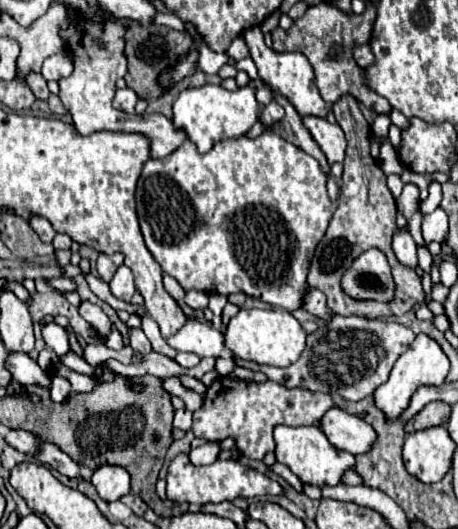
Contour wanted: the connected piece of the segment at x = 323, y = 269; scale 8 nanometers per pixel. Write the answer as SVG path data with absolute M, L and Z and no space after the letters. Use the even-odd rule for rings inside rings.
M341 95L341 99L337 103L333 103L333 115L335 115L339 127L343 129L343 133L347 137L345 171L343 171L339 205L337 205L331 221L329 221L329 229L327 229L325 237L321 239L321 243L315 249L315 255L313 255L311 267L309 267L309 275L307 275L307 283L325 293L327 307L333 313L361 315L361 317L369 317L369 319L375 319L375 317L381 317L381 315L403 315L411 307L415 307L417 303L423 303L425 291L421 287L421 279L417 277L417 273L409 267L403 267L395 259L395 253L391 249L391 241L393 241L393 235L397 231L397 225L395 225L397 205L395 205L395 199L393 199L391 191L387 189L385 173L381 171L379 163L375 159L371 159L371 155L369 155L371 127L365 121L357 99L353 99L351 95ZM371 247L383 251L389 265L391 265L391 275L393 275L393 281L395 281L395 287L397 287L397 291L393 295L393 303L353 299L353 297L345 295L345 291L341 291L343 271L349 267L349 263L353 263L353 259L357 259L357 255L365 253Z

